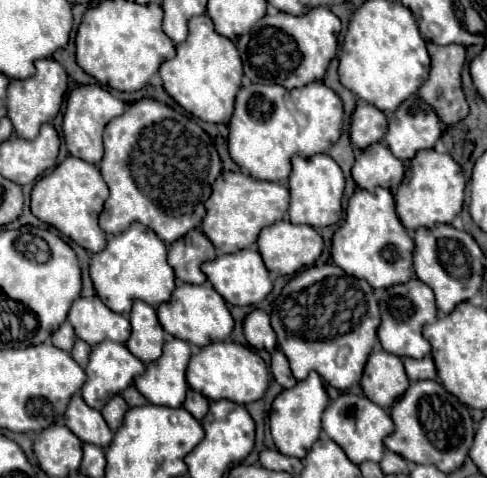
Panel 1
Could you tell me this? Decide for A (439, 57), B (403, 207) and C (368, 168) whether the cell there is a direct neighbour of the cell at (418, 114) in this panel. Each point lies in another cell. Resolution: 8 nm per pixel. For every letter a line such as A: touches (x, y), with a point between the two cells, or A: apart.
A: touches (432, 109)
B: touches (418, 152)
C: touches (393, 153)

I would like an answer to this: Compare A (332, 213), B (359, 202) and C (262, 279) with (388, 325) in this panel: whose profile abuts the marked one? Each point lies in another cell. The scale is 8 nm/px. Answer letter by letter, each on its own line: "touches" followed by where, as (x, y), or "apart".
A: apart
B: touches (398, 283)
C: apart

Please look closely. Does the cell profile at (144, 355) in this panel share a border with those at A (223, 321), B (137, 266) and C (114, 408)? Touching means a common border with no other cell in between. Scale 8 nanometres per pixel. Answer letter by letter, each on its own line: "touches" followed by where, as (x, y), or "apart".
A: touches (160, 322)
B: touches (141, 300)
C: apart

